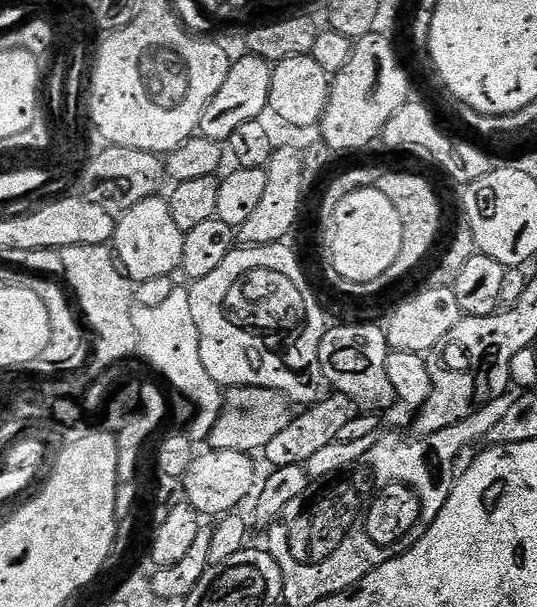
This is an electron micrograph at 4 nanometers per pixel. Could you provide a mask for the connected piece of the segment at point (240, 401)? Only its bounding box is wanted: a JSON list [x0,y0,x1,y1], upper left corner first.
[209,388,296,454]

